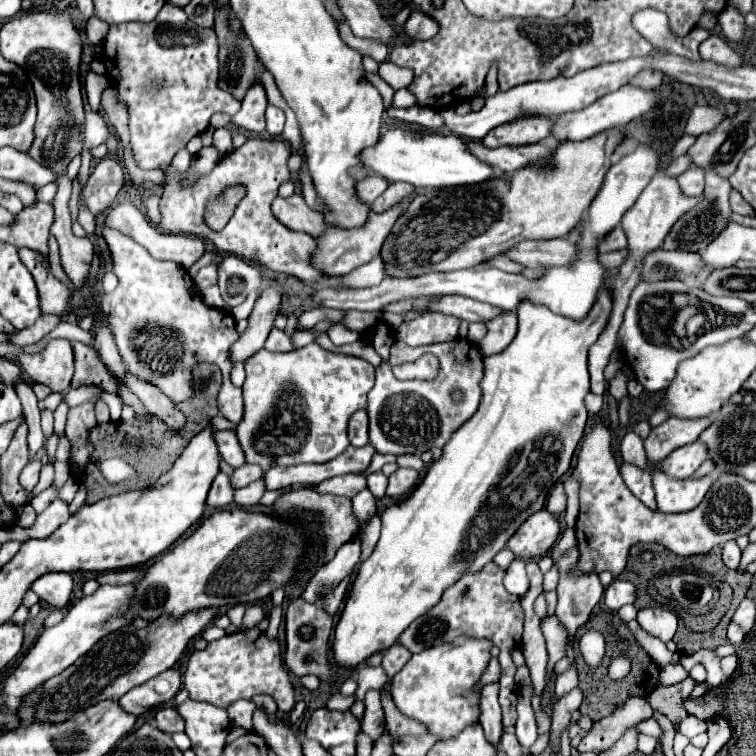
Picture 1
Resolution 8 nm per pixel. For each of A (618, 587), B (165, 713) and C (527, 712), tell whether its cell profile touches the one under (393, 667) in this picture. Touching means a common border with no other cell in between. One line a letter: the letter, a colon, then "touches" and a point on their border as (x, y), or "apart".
A: apart
B: apart
C: apart

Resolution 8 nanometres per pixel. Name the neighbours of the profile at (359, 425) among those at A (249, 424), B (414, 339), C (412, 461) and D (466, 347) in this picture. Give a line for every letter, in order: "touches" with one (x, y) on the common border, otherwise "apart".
A: touches (347, 425)
B: apart
C: apart
D: touches (368, 426)

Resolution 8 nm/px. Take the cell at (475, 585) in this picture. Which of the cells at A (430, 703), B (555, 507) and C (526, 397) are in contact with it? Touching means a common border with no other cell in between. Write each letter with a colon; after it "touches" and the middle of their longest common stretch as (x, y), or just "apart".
A: touches (453, 641)
B: apart
C: touches (441, 595)

